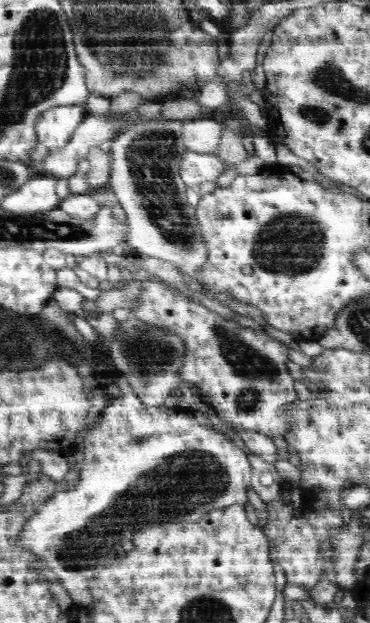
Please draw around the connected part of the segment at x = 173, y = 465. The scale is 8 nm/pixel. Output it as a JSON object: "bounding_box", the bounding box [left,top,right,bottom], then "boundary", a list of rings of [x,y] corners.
{"bounding_box":[18,376,252,607],"boundary":[[[123,376],[118,378],[118,386],[122,390],[120,397],[112,399],[107,405],[107,408],[98,411],[98,422],[93,424],[84,437],[84,459],[82,462],[82,469],[80,470],[80,478],[73,490],[55,491],[39,508],[34,515],[31,515],[26,523],[22,526],[18,534],[18,544],[25,550],[36,554],[43,565],[49,570],[57,574],[58,581],[63,583],[64,588],[67,590],[69,596],[72,598],[74,604],[85,605],[85,607],[93,607],[94,600],[89,590],[90,580],[97,576],[97,573],[105,568],[107,565],[117,562],[117,551],[123,548],[125,540],[132,540],[136,532],[141,528],[149,526],[162,525],[165,523],[192,523],[197,522],[207,512],[215,510],[216,508],[225,508],[226,506],[233,506],[233,504],[243,504],[248,507],[251,513],[251,508],[247,500],[247,490],[251,487],[252,466],[247,455],[247,450],[241,449],[235,445],[235,442],[230,440],[228,436],[220,434],[205,425],[199,424],[193,414],[189,413],[186,408],[167,408],[165,405],[159,407],[152,407],[146,405],[139,399],[131,390],[127,379]]]}

